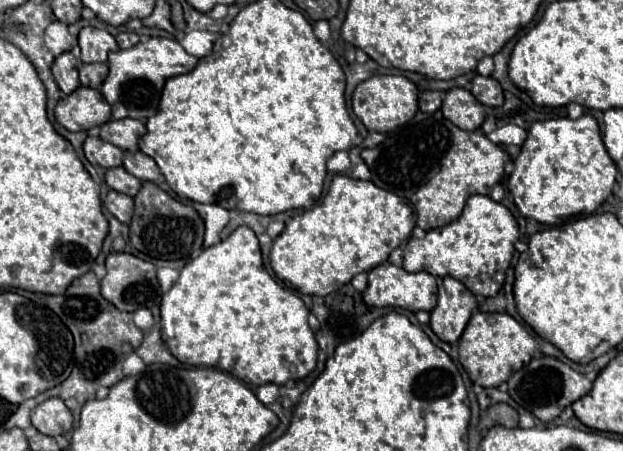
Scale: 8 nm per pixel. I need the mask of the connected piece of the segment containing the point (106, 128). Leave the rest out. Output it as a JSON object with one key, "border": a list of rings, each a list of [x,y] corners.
{"border":[[[134,118],[108,120],[100,126],[100,138],[118,146],[124,152],[136,152],[140,138],[146,134],[146,126]]]}

